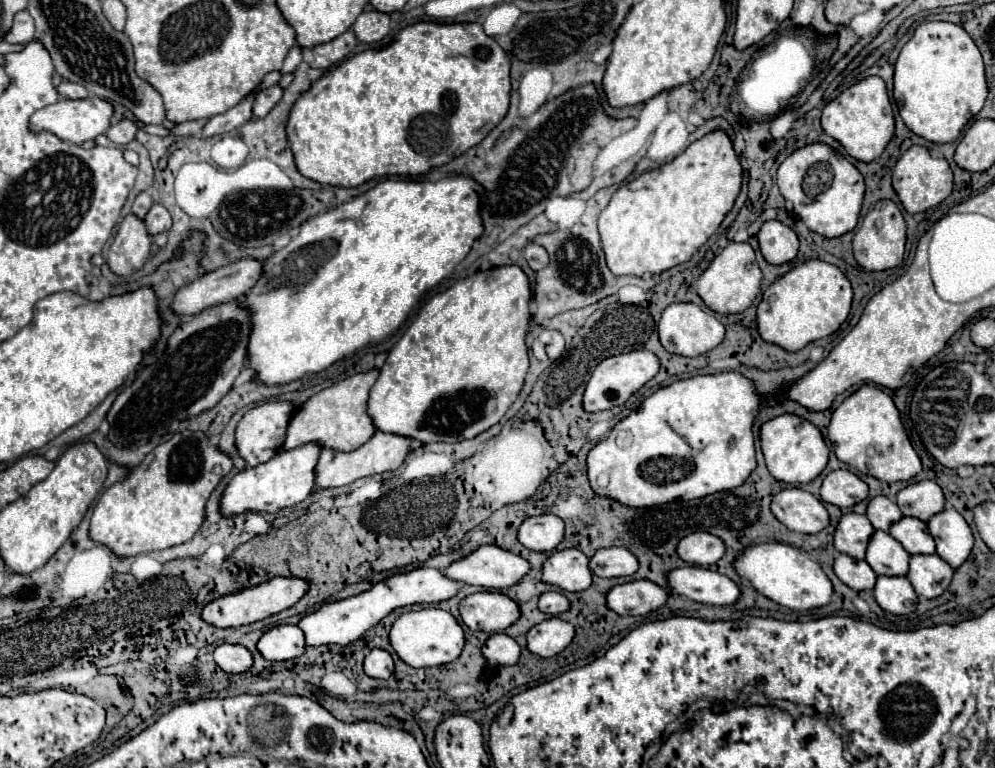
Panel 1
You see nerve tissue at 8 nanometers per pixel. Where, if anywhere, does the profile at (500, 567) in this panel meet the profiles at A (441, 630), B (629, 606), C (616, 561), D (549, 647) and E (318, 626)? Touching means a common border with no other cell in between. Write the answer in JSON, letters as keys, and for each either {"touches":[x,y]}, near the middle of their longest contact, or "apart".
{"A":"apart","B":"apart","C":"apart","D":"apart","E":{"touches":[451,579]}}

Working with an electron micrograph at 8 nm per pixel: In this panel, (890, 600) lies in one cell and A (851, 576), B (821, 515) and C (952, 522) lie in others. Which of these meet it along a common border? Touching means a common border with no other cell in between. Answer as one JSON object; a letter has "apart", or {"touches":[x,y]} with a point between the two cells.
{"A":{"touches":[874,583]},"B":"apart","C":"apart"}

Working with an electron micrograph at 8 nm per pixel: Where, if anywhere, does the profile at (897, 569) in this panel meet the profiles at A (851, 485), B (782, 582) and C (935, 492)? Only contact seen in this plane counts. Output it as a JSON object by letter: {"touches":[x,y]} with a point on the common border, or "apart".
{"A":"apart","B":"apart","C":"apart"}

